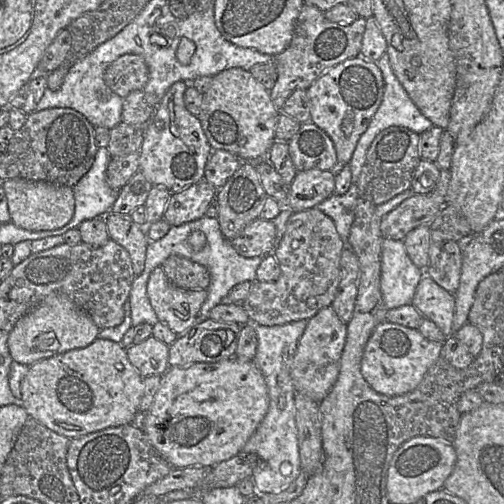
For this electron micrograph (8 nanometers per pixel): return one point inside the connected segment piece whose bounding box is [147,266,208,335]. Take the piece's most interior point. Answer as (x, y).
(178, 308)

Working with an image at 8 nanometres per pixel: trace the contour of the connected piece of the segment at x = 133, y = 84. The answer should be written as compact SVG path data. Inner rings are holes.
M125 54L112 62L105 70L105 84L121 98L133 91L144 89L149 80L149 68L144 58L137 54Z

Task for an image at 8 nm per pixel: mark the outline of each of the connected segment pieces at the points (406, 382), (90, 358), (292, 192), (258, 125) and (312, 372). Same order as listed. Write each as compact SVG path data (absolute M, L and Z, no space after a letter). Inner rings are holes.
M382 322L372 332L364 349L361 374L377 393L394 397L414 390L429 368L440 358L443 344L424 338L417 329Z
M98 337L84 348L30 365L22 379L20 404L29 416L69 439L136 423L144 377L130 363L121 343Z
M334 170L298 171L289 185L288 199L283 207L294 212L316 207L335 191Z
M229 68L213 76L210 88L203 94L201 111L198 116L202 129L212 150L222 149L234 154L241 161L267 160L267 153L276 141L275 127L280 114L268 91L248 70Z
M331 306L319 310L300 337L293 359L291 378L296 392L320 404L333 388L340 369L340 358L344 349L347 324L342 322Z

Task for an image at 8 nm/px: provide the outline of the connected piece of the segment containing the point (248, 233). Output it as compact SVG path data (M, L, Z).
M257 218L230 241L243 257L266 256L273 253L277 245L276 228L272 220Z

